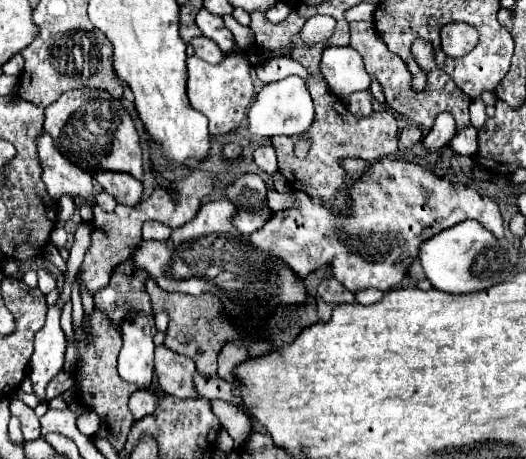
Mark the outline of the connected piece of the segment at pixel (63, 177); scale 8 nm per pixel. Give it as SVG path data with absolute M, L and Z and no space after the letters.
M42 129L36 139L38 157L42 163L42 179L50 197L60 199L62 195L88 199L92 195L92 175L74 163L66 161L66 157L58 151L54 139Z

